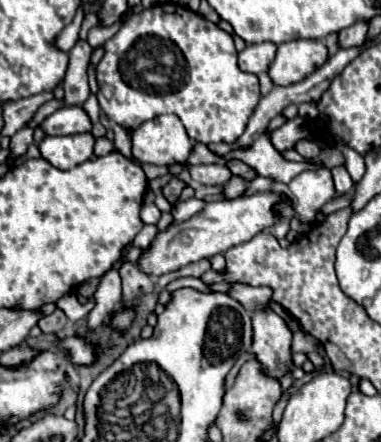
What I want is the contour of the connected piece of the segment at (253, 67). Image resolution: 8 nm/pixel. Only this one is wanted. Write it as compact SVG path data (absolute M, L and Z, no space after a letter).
M261 42L261 44L247 44L243 52L239 52L239 68L243 72L261 74L269 68L269 64L275 58L277 46L273 42Z

